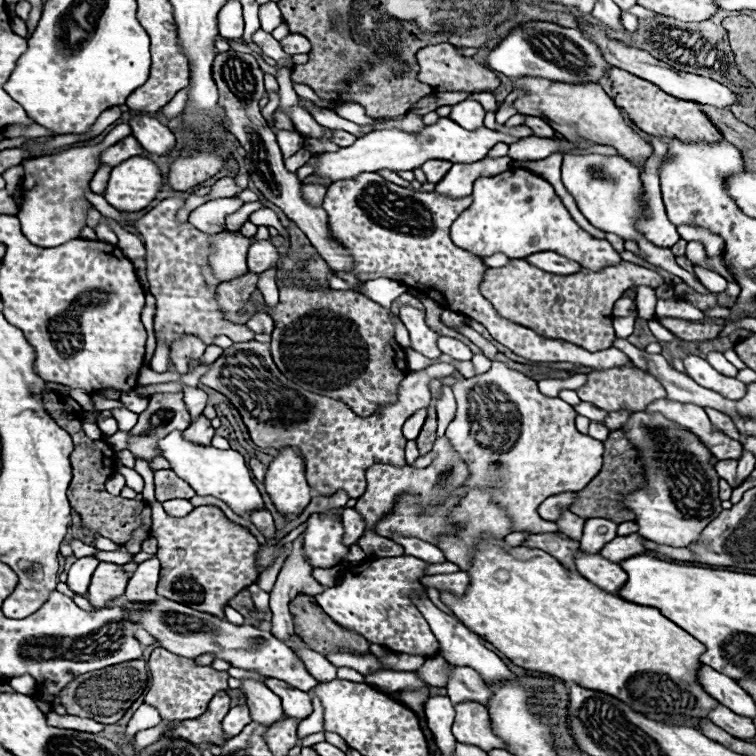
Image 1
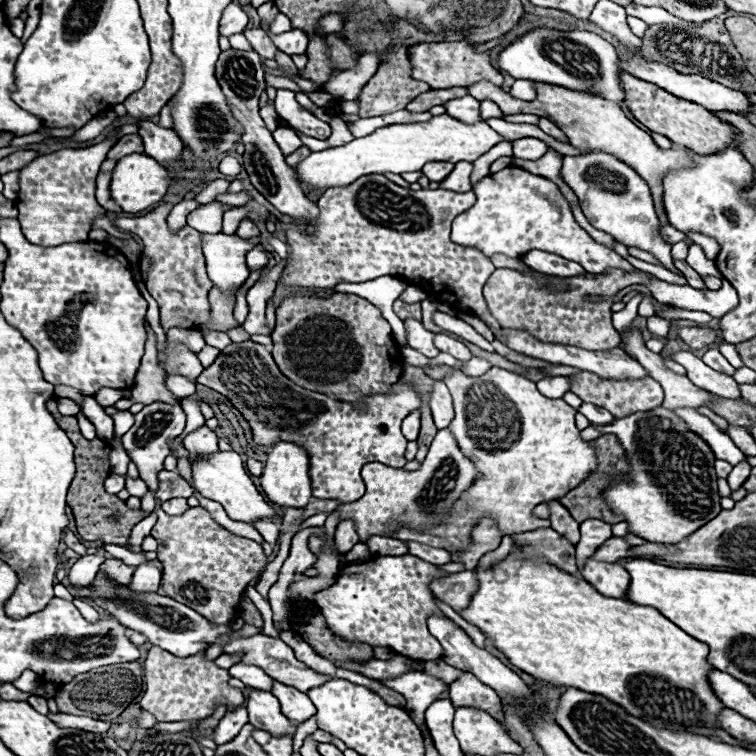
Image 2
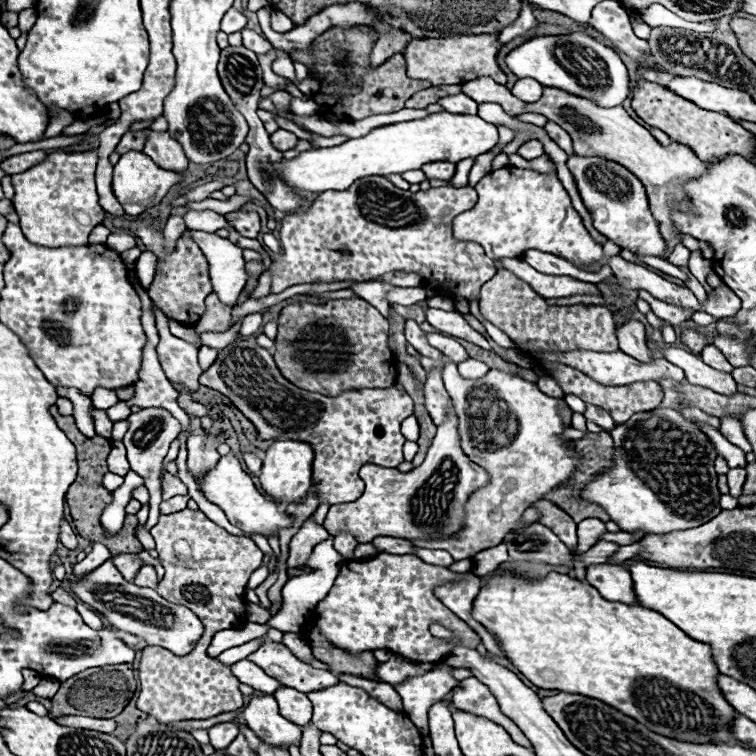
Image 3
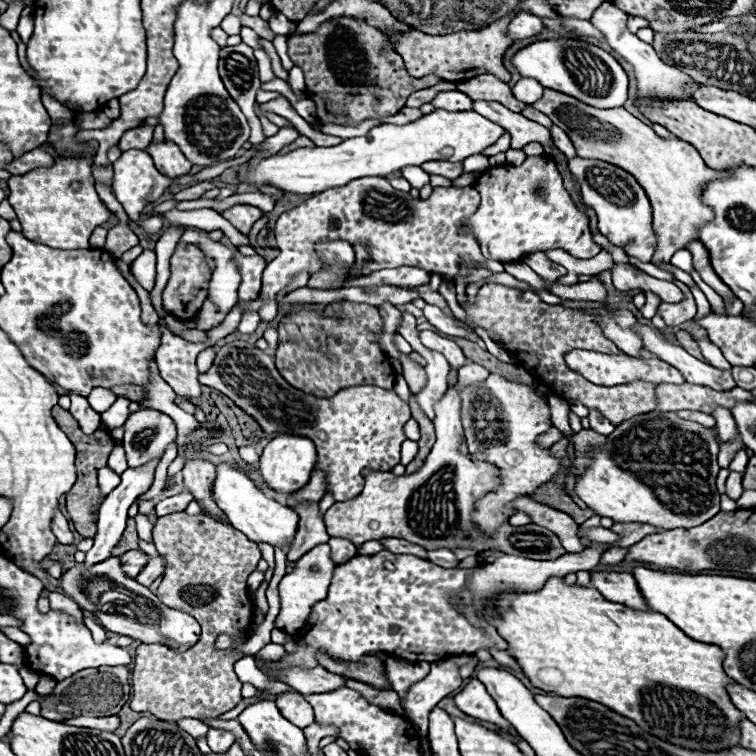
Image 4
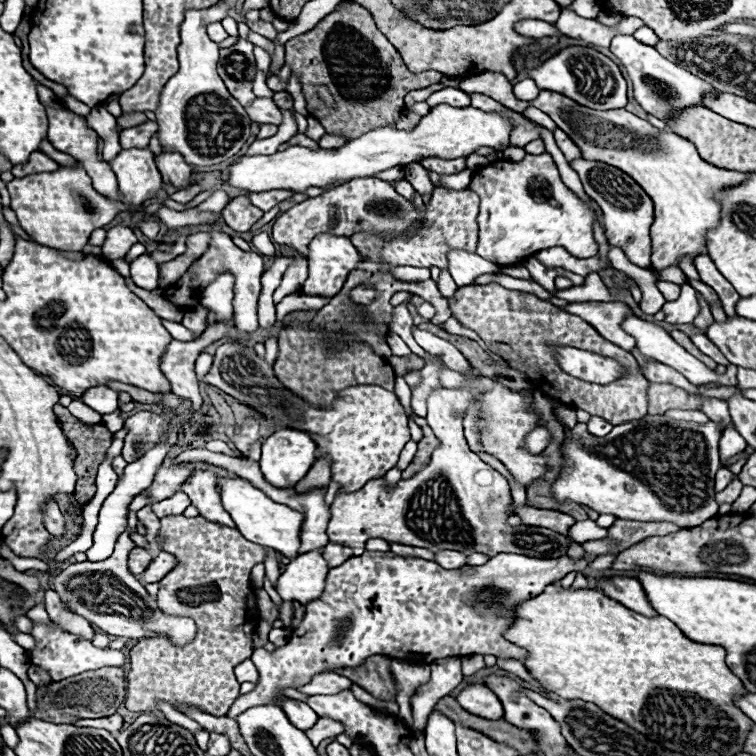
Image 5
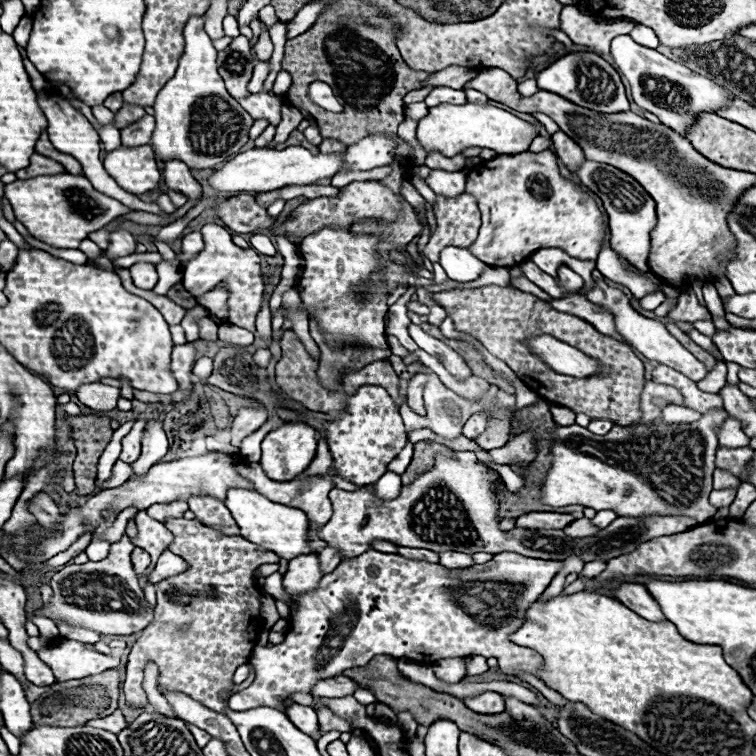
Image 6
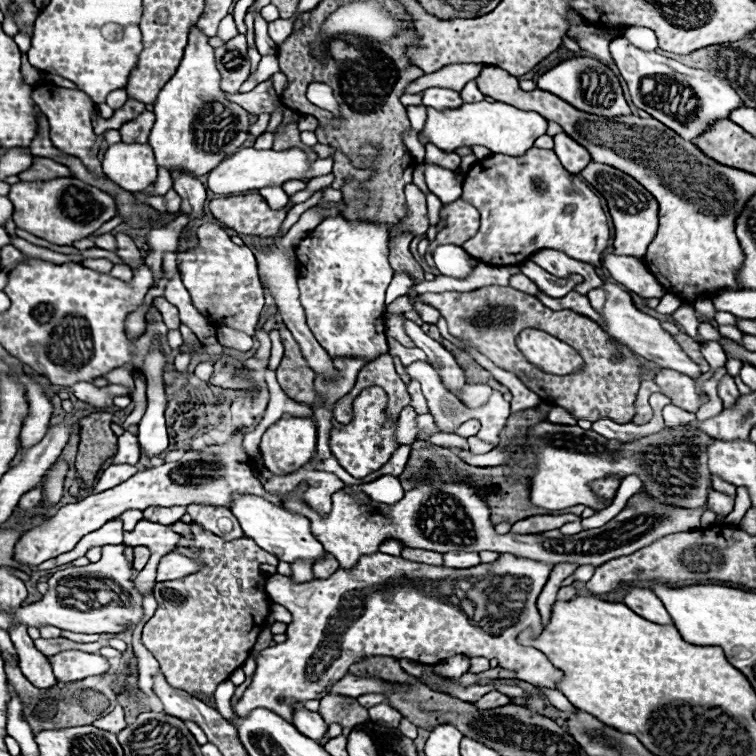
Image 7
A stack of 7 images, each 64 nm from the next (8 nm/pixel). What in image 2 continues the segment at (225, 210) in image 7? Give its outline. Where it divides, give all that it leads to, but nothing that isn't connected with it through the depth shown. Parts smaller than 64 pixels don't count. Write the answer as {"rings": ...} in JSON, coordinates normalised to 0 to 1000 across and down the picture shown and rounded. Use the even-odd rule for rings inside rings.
{"rings":[[[323,288],[320,294],[317,294],[317,299],[315,299],[315,307],[312,307],[315,312],[320,312],[320,315],[333,315],[333,312],[341,312],[344,310],[344,304],[339,302],[339,296],[331,291],[331,288]]]}

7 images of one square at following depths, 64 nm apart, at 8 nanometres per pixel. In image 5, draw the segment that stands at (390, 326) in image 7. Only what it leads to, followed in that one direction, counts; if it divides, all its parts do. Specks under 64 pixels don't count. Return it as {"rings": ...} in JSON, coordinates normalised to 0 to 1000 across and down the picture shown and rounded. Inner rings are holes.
{"rings":[[[534,402],[524,405],[521,407],[521,421],[519,421],[519,429],[516,429],[516,439],[526,442],[548,468],[556,468],[556,471],[566,471],[566,466],[561,466],[561,460],[556,460],[545,444],[545,434],[548,434],[548,426],[545,426],[545,418],[540,413],[540,407]]]}

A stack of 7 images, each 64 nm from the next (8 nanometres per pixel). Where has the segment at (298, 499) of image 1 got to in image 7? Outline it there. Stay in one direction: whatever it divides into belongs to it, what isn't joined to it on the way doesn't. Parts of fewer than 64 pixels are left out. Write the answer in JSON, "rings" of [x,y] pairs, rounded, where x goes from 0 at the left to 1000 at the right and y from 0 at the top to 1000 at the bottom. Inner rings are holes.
{"rings":[[[373,553],[360,561],[344,585],[347,611],[362,630],[378,630],[397,622],[418,598],[418,561],[413,553]]]}

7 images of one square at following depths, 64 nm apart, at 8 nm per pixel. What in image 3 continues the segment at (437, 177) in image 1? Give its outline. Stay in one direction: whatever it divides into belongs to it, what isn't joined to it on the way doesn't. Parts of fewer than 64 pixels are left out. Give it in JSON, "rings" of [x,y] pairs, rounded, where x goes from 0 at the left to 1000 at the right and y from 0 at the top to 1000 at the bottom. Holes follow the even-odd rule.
{"rings":[[[570,214],[561,217],[558,228],[566,238],[595,238],[603,228],[603,217],[597,214]]]}

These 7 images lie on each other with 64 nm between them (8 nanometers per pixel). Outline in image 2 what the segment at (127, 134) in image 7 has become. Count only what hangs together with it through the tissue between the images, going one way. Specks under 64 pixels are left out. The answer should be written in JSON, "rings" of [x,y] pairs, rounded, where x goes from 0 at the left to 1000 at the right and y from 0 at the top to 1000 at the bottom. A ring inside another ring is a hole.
{"rings":[[[169,177],[169,180],[159,183],[159,185],[146,196],[146,201],[143,201],[140,209],[146,209],[146,212],[159,212],[159,209],[164,209],[164,206],[169,206],[169,204],[185,204],[185,201],[190,201],[185,180],[183,180],[183,177]]]}

